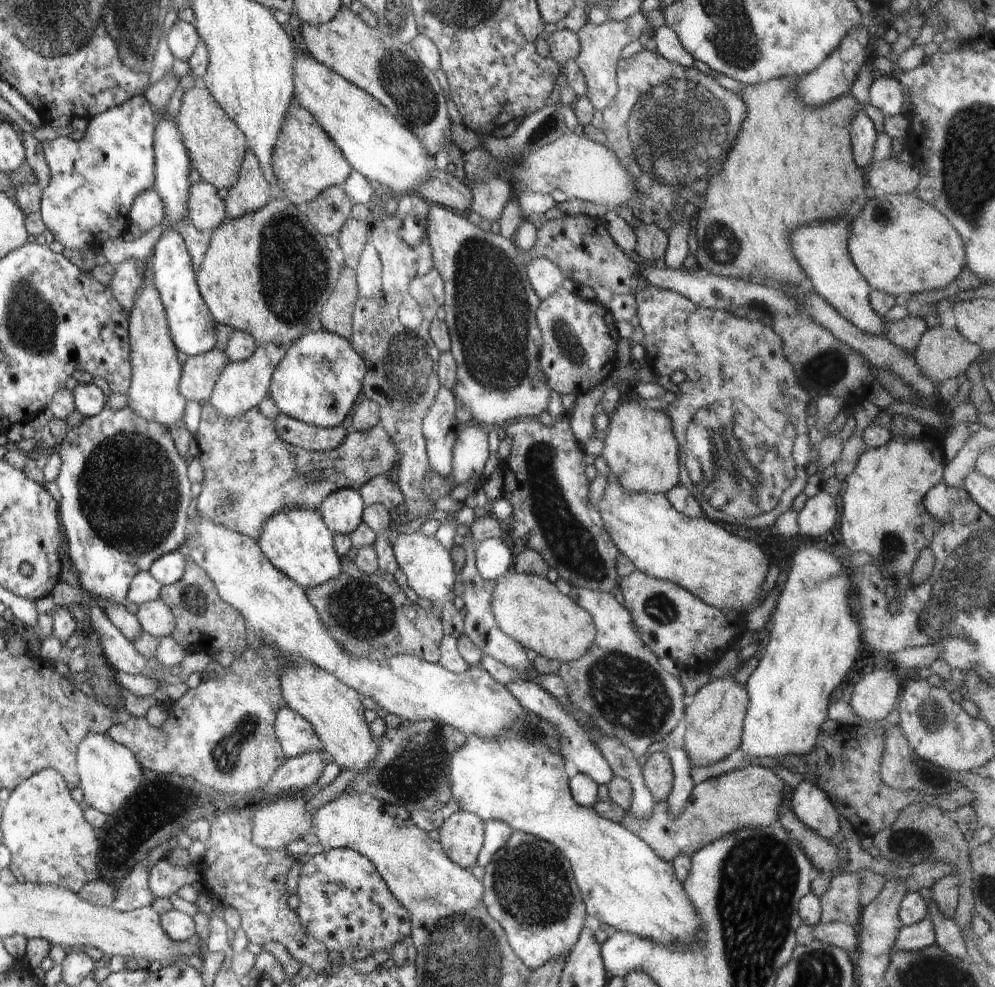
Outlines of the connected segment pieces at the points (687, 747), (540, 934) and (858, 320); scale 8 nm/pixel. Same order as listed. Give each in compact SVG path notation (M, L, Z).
M732 675L722 679L712 678L693 696L692 704L685 708L686 733L683 750L690 758L700 756L704 765L712 765L726 759L741 744L743 719L748 705L745 686L736 684Z
M514 832L510 839L494 856L492 856L492 860L485 867L486 874L484 874L484 878L482 878L483 885L483 904L486 906L487 912L489 916L500 924L500 927L504 930L506 934L508 943L512 948L512 951L516 954L517 958L522 960L522 963L528 969L538 969L542 967L545 963L550 963L551 961L556 961L557 959L564 959L568 957L568 954L571 952L571 949L576 945L578 941L580 932L584 927L585 917L587 915L580 890L576 885L576 882L573 878L573 873L571 872L571 865L568 863L568 860L552 845L547 841L541 840L540 838L535 838L534 836L525 834L524 832Z
M846 220L812 224L812 228L796 228L796 232L792 232L792 252L798 264L804 266L810 286L829 306L861 332L880 337L885 332L885 320L872 309L869 302L871 287L851 260L848 247L850 234L852 230L848 228Z

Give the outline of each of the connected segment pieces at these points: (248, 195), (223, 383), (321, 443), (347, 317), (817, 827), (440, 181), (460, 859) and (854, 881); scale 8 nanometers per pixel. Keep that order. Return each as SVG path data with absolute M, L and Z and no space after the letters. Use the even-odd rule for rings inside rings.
M250 150L245 155L236 186L228 191L225 201L227 219L260 211L271 200L270 186Z
M267 343L258 345L249 360L230 361L220 374L208 403L228 419L242 417L248 410L259 407L262 400L269 395L271 377L284 356L285 348Z
M280 413L274 421L277 436L284 442L306 451L330 451L337 448L348 434L342 426L319 428Z
M342 264L337 286L318 315L324 331L336 334L348 342L351 340L353 309L359 298L357 293L355 270Z
M807 780L793 790L790 808L795 818L817 836L834 839L839 834L840 824L837 812L825 793Z
M434 168L426 185L417 189L418 195L431 204L436 204L460 214L468 213L473 200L471 188L456 178L449 170Z
M458 811L448 816L439 829L444 854L460 867L472 870L483 846L484 822L473 813Z
M838 872L829 883L821 901L821 922L843 921L852 926L859 923L861 911L859 904L859 872Z

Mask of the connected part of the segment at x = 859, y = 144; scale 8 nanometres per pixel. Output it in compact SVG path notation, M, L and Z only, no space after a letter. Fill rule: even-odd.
M863 106L851 121L850 134L852 134L856 163L861 169L867 170L872 163L875 143L879 136L874 122L870 120L868 114L863 110Z

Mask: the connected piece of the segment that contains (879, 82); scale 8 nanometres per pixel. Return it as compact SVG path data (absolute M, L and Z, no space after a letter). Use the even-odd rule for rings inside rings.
M876 76L870 88L870 104L884 115L899 116L902 112L906 96L902 85L895 76Z

